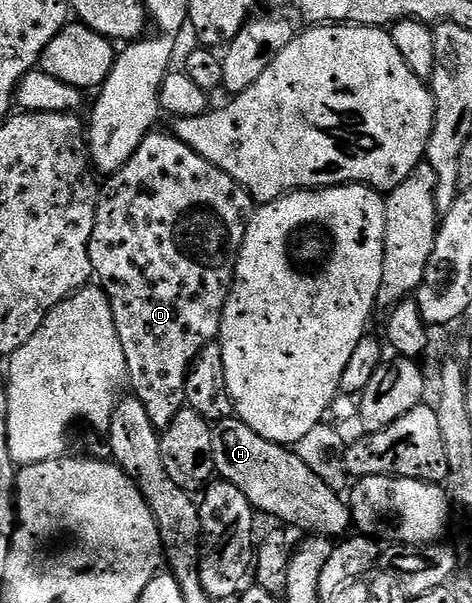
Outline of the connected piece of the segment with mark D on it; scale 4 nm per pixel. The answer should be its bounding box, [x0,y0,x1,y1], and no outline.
[88,131,254,431]

